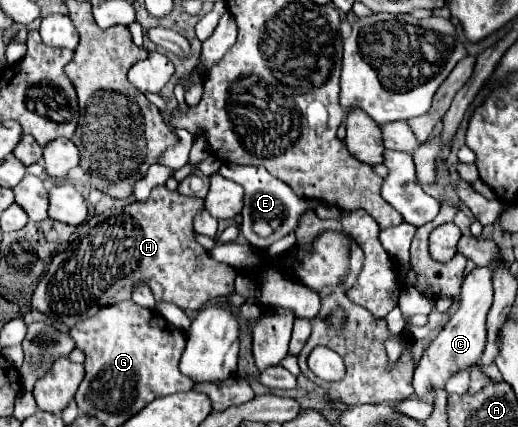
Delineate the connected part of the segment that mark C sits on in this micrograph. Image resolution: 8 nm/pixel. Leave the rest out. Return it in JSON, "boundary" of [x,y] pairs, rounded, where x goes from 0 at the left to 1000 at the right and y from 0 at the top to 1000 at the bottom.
{"boundary":[[[913,628],[890,670],[886,726],[867,745],[859,768],[847,778],[840,801],[820,820],[797,876],[797,909],[805,923],[832,923],[836,904],[855,909],[863,885],[875,881],[890,862],[905,862],[929,838],[929,824],[940,801],[940,759],[936,740],[952,712],[952,665],[948,665],[952,628]]]}

